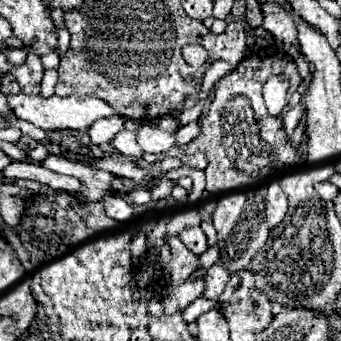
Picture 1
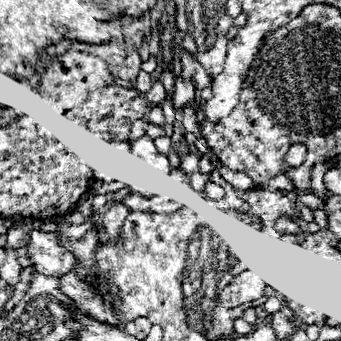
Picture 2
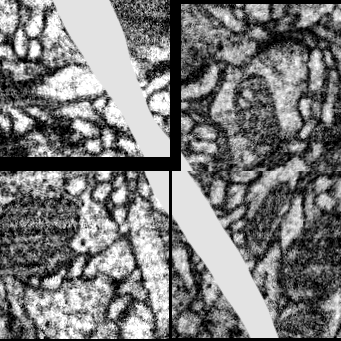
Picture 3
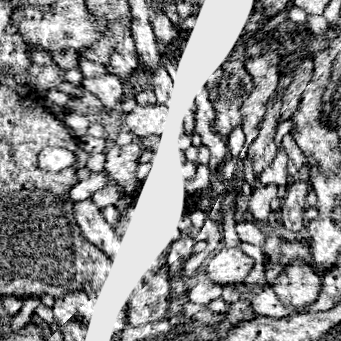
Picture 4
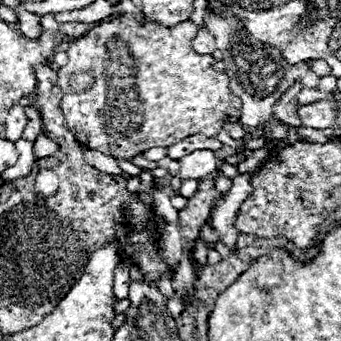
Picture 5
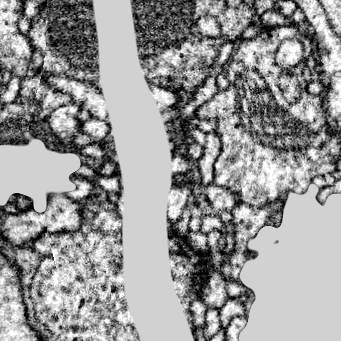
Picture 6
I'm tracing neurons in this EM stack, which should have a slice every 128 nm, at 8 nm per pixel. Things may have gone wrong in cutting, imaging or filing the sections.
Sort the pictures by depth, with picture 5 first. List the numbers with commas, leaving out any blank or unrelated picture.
5, 2, 6, 1, 3, 4

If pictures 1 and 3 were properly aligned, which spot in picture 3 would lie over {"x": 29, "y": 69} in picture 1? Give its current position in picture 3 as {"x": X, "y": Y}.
{"x": 4, "y": 56}

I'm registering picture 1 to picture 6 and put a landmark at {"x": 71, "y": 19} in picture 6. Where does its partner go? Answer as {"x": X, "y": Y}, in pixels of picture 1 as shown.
{"x": 101, "y": 35}

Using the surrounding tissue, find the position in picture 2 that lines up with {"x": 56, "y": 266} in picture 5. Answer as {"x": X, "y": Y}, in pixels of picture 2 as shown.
{"x": 286, "y": 66}

